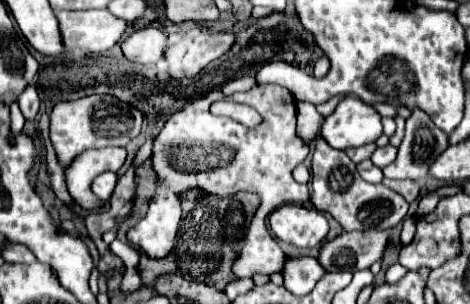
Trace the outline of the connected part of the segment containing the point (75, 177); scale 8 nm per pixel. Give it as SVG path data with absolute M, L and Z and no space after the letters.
M88 149L64 169L68 191L80 209L102 211L104 203L100 199L82 199L82 195L92 193L90 185L96 175L120 169L124 165L124 159L126 149Z

